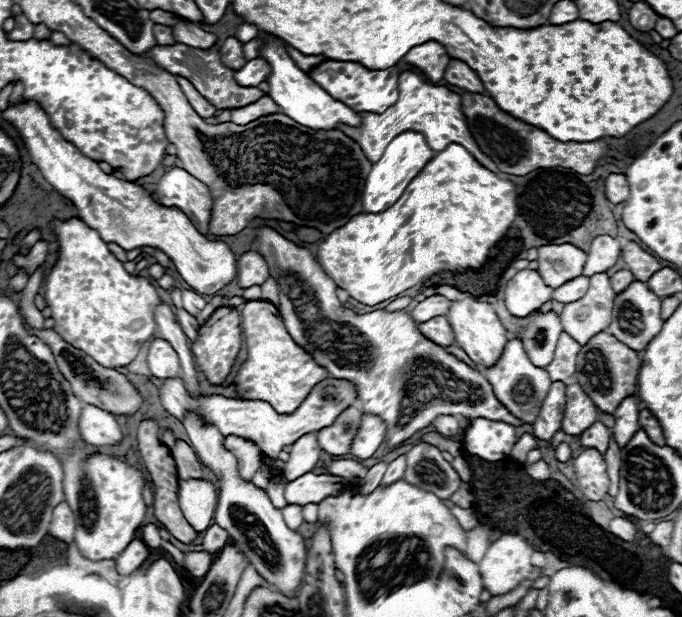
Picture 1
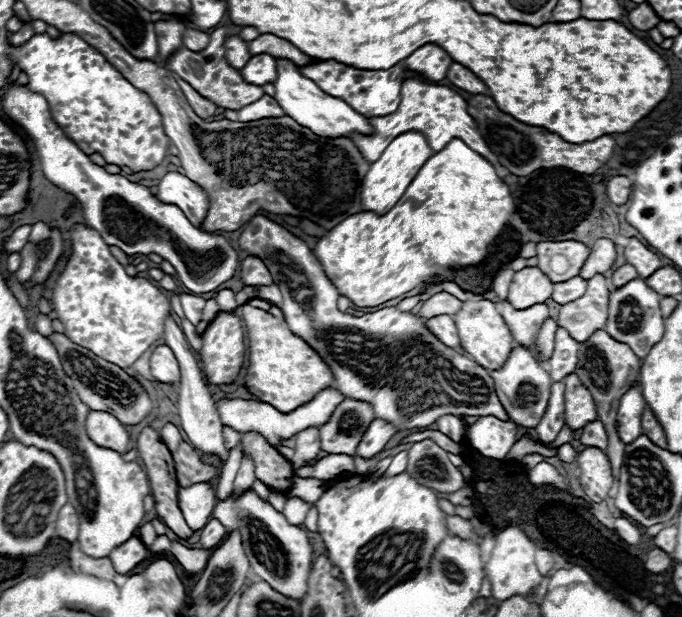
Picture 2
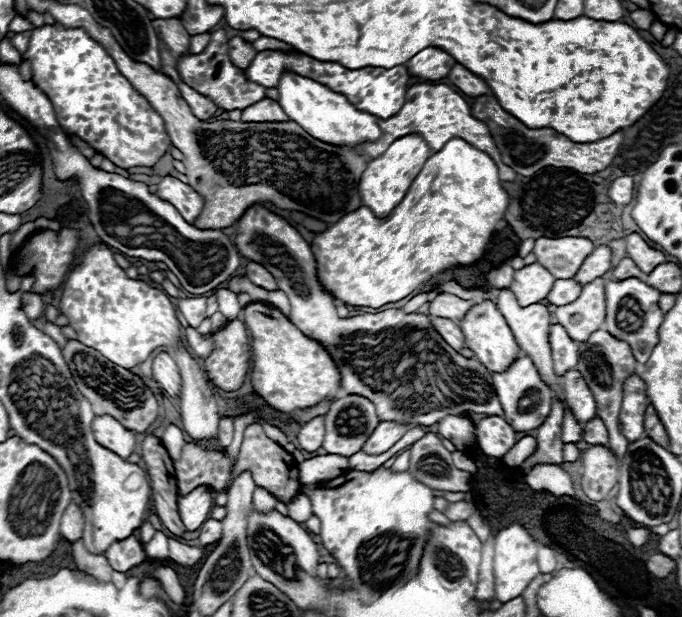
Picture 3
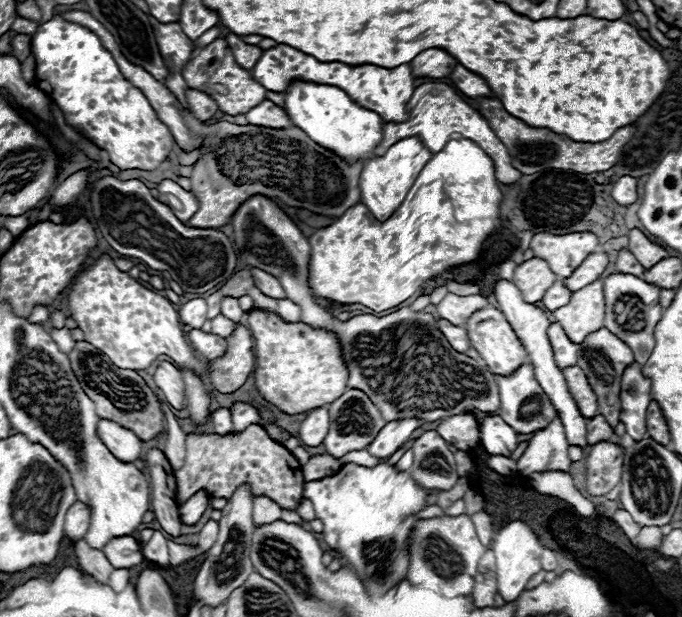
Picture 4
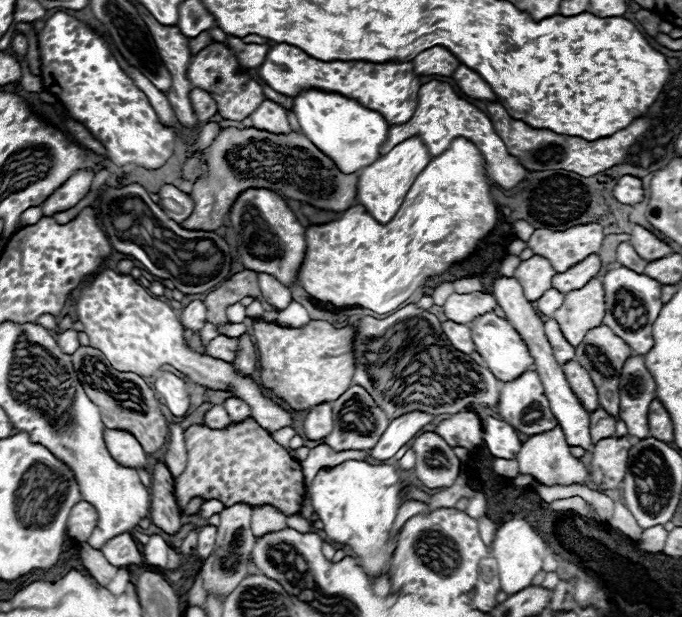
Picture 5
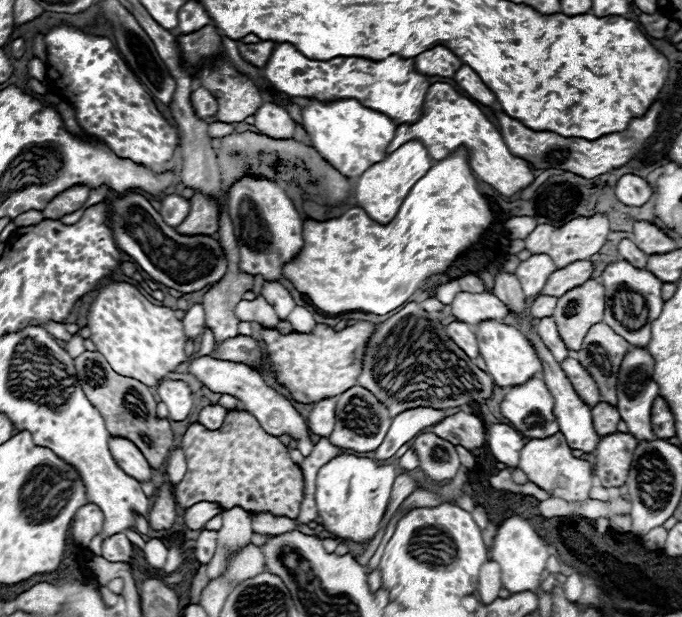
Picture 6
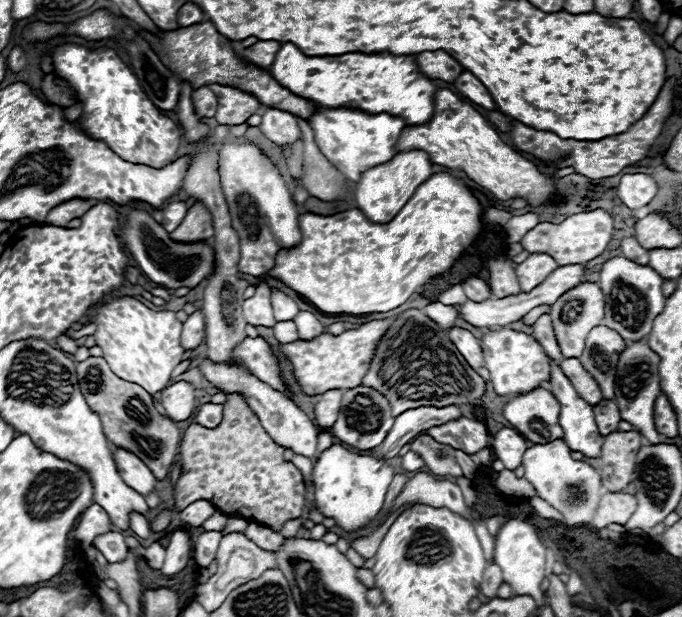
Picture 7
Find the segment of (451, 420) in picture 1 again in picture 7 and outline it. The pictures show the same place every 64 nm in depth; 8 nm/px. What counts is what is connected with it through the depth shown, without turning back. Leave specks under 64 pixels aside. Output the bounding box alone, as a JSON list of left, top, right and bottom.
[426,418,490,456]

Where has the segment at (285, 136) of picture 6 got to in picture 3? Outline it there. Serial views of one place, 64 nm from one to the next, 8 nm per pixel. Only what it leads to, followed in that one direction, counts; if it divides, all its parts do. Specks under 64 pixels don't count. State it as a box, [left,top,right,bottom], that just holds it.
[242,98,288,122]

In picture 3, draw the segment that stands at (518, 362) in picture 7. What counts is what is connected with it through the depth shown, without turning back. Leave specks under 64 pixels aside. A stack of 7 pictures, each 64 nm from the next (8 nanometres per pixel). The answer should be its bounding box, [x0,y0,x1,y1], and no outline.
[460,300,524,372]

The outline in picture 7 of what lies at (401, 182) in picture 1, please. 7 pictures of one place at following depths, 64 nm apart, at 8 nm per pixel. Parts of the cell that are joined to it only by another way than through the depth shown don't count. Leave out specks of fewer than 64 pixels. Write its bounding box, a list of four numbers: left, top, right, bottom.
[354,150,434,224]

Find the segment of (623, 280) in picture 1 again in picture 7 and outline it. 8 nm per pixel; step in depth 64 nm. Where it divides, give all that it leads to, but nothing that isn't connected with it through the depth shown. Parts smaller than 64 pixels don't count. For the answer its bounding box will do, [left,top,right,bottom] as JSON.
[620,236,648,264]

